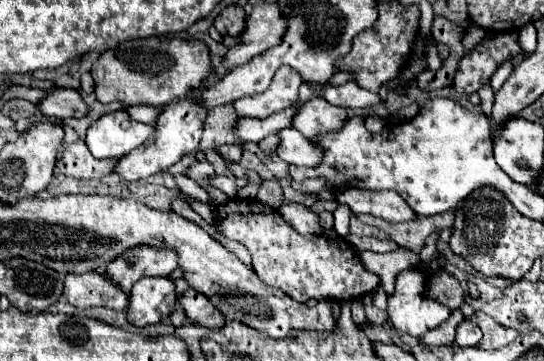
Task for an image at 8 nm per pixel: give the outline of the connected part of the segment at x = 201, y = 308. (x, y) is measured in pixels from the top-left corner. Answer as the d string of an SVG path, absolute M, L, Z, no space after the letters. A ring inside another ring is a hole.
M188 288L182 294L180 304L192 322L202 324L206 328L222 328L226 322L226 318L216 310L216 306L210 302L210 298L206 298L202 292L198 292L194 288Z

